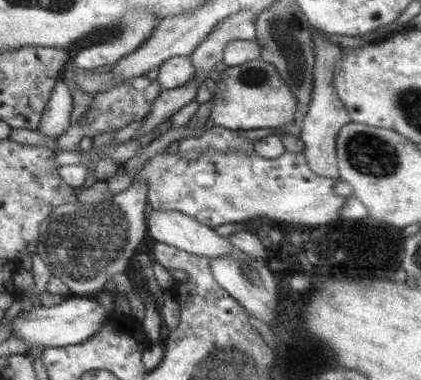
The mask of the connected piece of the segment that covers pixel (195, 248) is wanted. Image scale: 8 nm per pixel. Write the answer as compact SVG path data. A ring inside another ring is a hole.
M152 210L146 218L146 231L153 240L205 259L231 254L234 247L213 228L176 211Z

